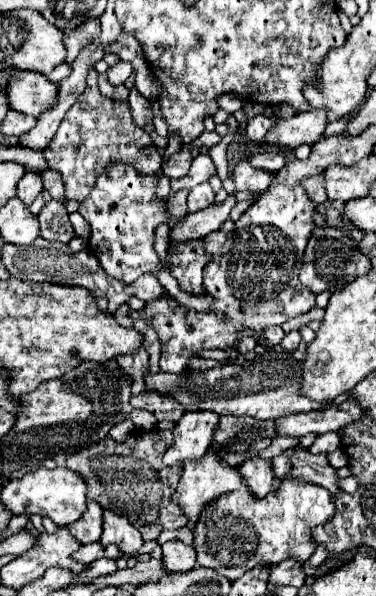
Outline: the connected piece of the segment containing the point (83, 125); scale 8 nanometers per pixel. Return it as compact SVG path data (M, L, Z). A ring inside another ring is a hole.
M96 70L88 72L86 88L80 94L80 100L68 110L60 128L48 148L44 150L44 158L50 168L58 170L64 180L66 200L82 202L88 198L94 182L104 170L110 168L112 162L133 165L138 174L152 175L161 170L162 157L154 149L154 142L145 131L134 124L128 102L116 102L100 94ZM141 148L148 148L147 163L128 163L129 159L136 162L143 161L144 155Z

